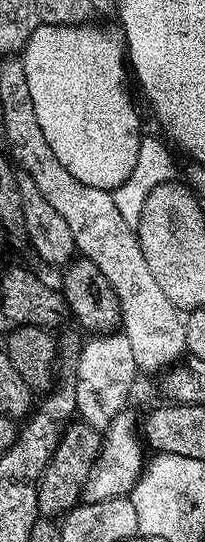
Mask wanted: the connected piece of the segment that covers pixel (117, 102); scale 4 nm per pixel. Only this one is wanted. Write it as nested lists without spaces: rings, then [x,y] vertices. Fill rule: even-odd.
[[[54,24],[40,26],[27,40],[23,51],[25,75],[27,76],[27,88],[31,92],[31,100],[35,104],[35,116],[39,116],[39,128],[43,128],[43,136],[47,136],[47,144],[51,144],[51,152],[55,152],[55,160],[75,176],[75,180],[83,180],[83,184],[91,184],[91,188],[114,191],[129,176],[135,168],[136,156],[139,154],[140,142],[143,137],[141,131],[141,118],[137,115],[137,106],[129,95],[129,82],[131,86],[131,74],[127,69],[127,55],[125,52],[125,39],[120,29],[104,30],[98,24]]]

